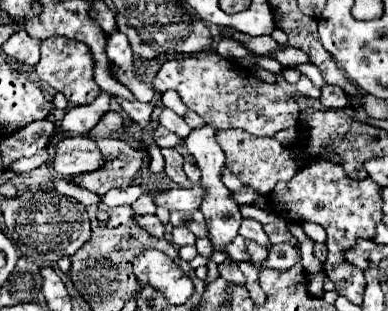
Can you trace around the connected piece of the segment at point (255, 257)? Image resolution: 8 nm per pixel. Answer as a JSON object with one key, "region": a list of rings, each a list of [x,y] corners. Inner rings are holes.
{"region":[[[245,240],[247,242],[247,254],[249,254],[249,264],[255,264],[257,268],[263,266],[263,258],[267,258],[267,248],[263,246],[255,246],[255,242]]]}

